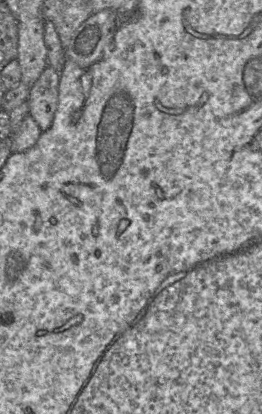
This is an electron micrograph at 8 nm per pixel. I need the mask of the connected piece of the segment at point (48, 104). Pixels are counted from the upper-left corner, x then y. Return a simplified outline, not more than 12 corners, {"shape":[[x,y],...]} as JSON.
{"shape":[[47,66],[31,87],[29,115],[42,132],[58,107],[60,75]]}

